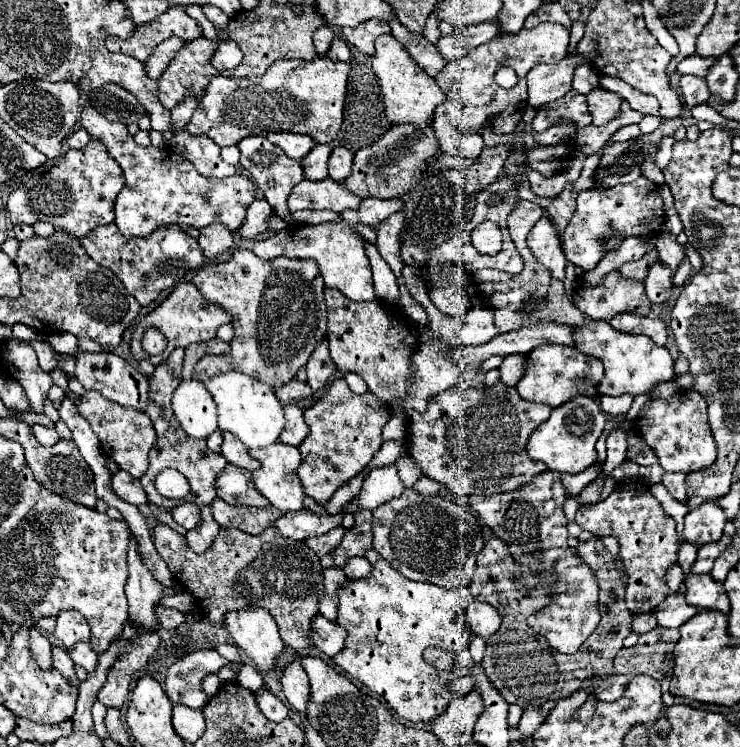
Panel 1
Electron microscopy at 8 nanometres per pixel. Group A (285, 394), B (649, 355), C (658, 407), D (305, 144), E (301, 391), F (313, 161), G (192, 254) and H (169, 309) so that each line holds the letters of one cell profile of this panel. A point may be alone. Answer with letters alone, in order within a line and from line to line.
A E
B
C
D
F
G
H

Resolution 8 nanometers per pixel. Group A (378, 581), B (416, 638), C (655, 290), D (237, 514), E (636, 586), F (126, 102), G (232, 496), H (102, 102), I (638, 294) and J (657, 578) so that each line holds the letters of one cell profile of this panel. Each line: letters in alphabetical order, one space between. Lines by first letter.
A B
C
D
E J
F H
G
I

